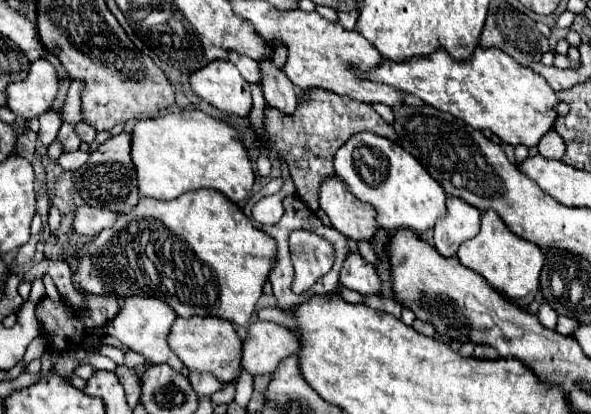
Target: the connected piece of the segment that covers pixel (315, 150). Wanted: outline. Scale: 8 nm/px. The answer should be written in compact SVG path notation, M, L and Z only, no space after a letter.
M312 89L312 91L306 91L306 99L304 101L300 101L298 103L298 109L296 109L296 113L294 115L290 115L290 117L286 117L286 115L282 115L280 111L274 111L272 107L266 107L266 135L264 137L260 137L260 135L256 135L258 139L260 139L260 143L264 145L264 147L268 147L270 151L268 151L268 155L270 157L284 157L286 161L288 161L288 167L290 167L290 177L292 177L292 181L294 181L294 185L296 185L296 189L298 189L298 195L300 195L300 199L312 209L312 211L316 211L318 207L320 207L320 203L318 203L318 189L320 189L320 185L322 185L322 181L324 179L328 179L328 177L332 177L334 175L334 153L354 135L354 133L360 133L360 131L370 131L370 133L376 133L376 135L380 135L380 137L386 137L386 139L392 139L392 141L398 141L398 133L394 131L394 127L390 125L390 123L386 123L370 105L366 105L366 103L360 103L360 101L354 101L354 99L348 99L346 95L336 95L336 93L330 93L330 91L324 91L324 89Z

